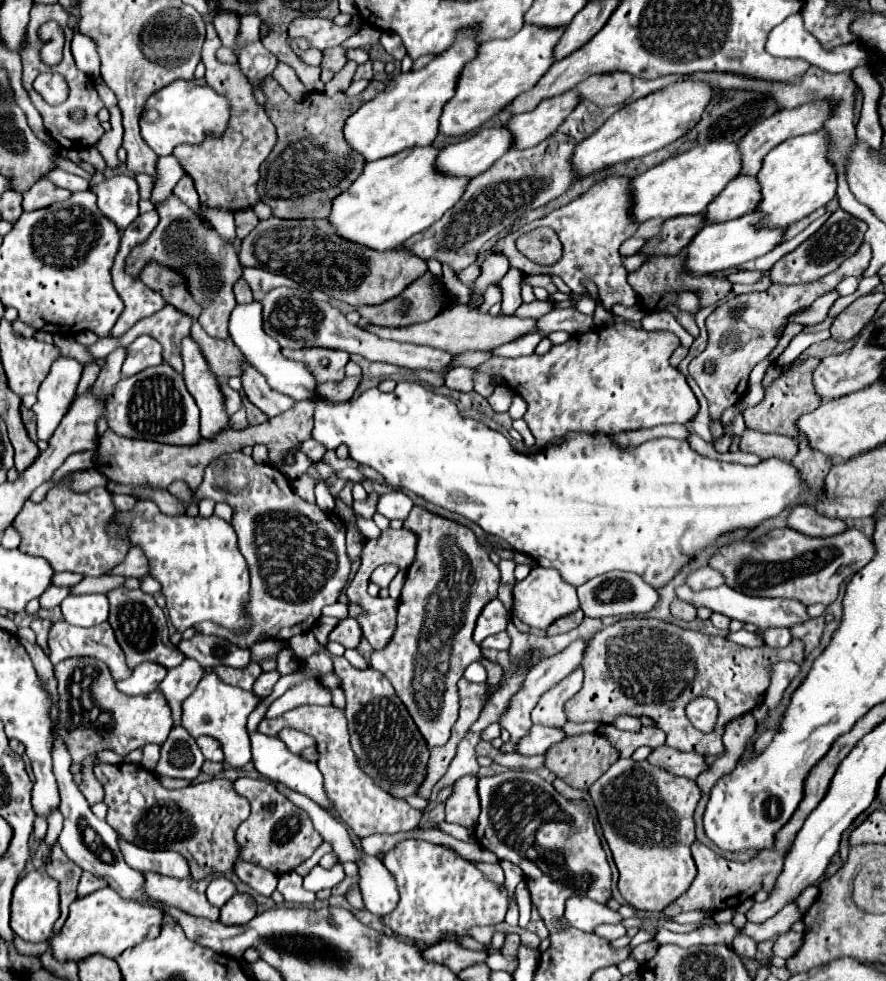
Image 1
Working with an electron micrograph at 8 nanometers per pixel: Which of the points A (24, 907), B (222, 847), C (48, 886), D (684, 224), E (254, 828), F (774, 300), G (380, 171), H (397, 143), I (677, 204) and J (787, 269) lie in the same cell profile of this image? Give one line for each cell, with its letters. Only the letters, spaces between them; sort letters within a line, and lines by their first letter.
A C
B
D
E
F
G
H
I
J

